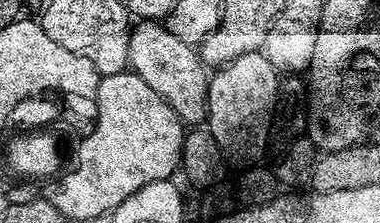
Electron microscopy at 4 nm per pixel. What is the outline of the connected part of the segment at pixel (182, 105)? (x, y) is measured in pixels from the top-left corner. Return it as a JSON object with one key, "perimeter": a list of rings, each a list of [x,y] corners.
{"perimeter":[[[139,21],[131,31],[127,59],[133,72],[145,79],[145,83],[149,83],[149,87],[153,87],[153,91],[173,107],[184,126],[195,127],[206,122],[209,73],[192,42],[177,39],[166,24]]]}

